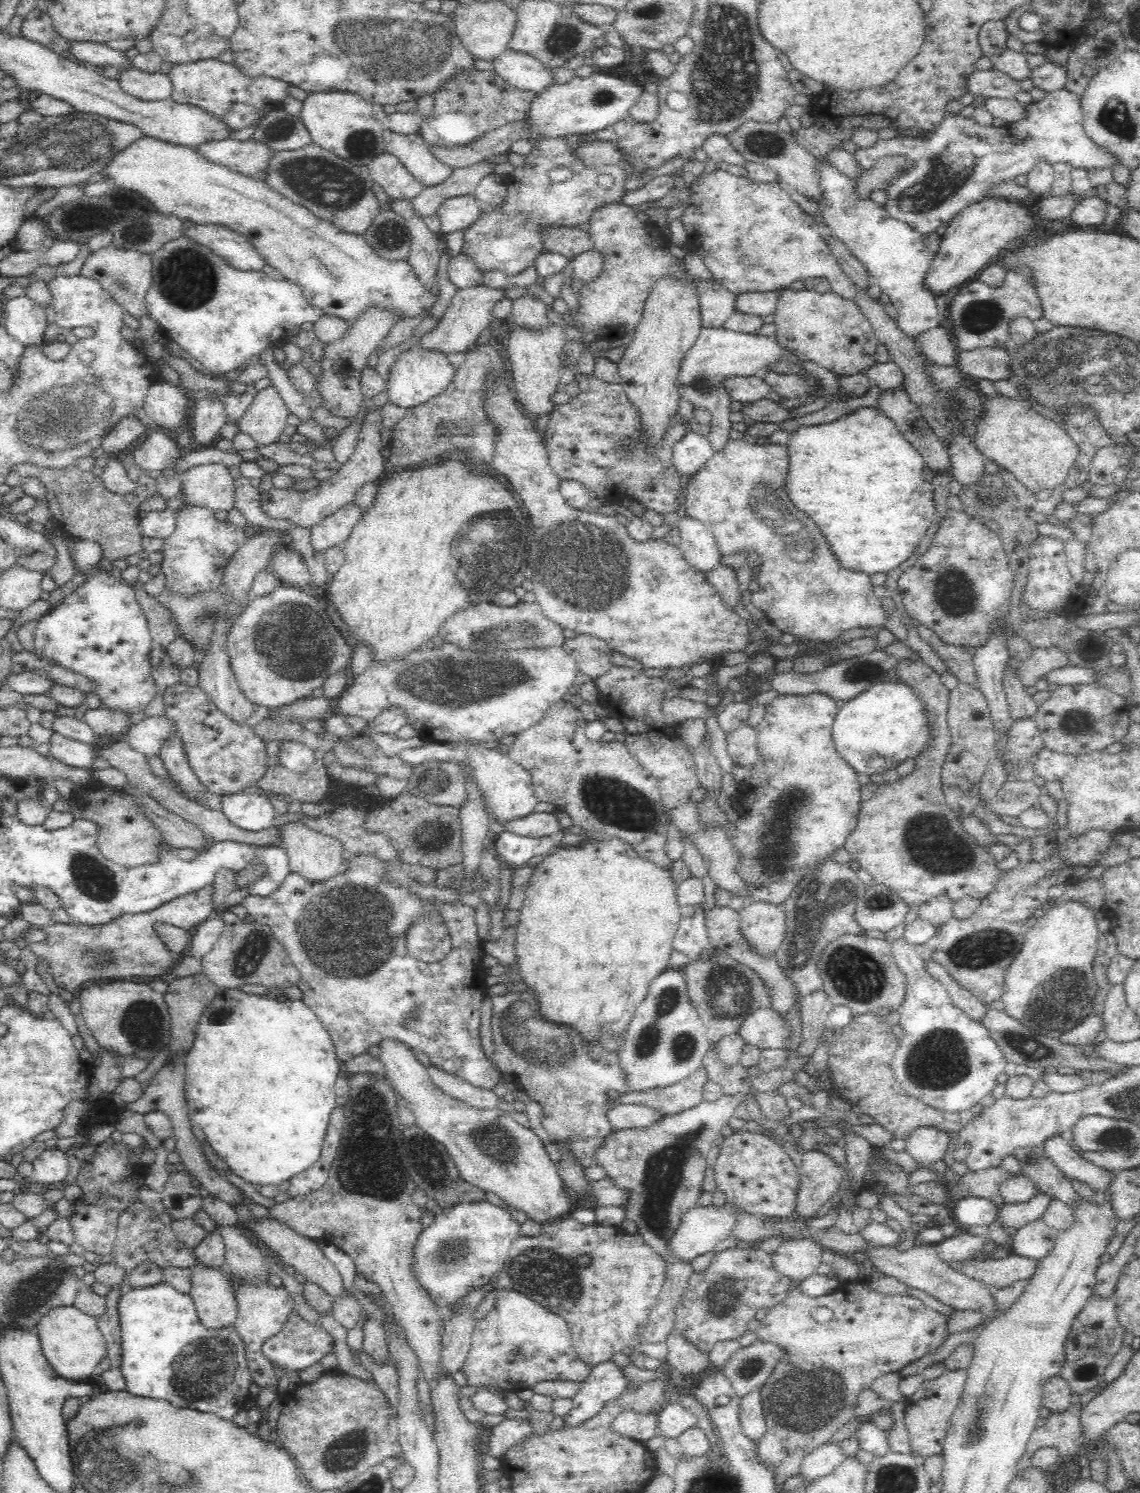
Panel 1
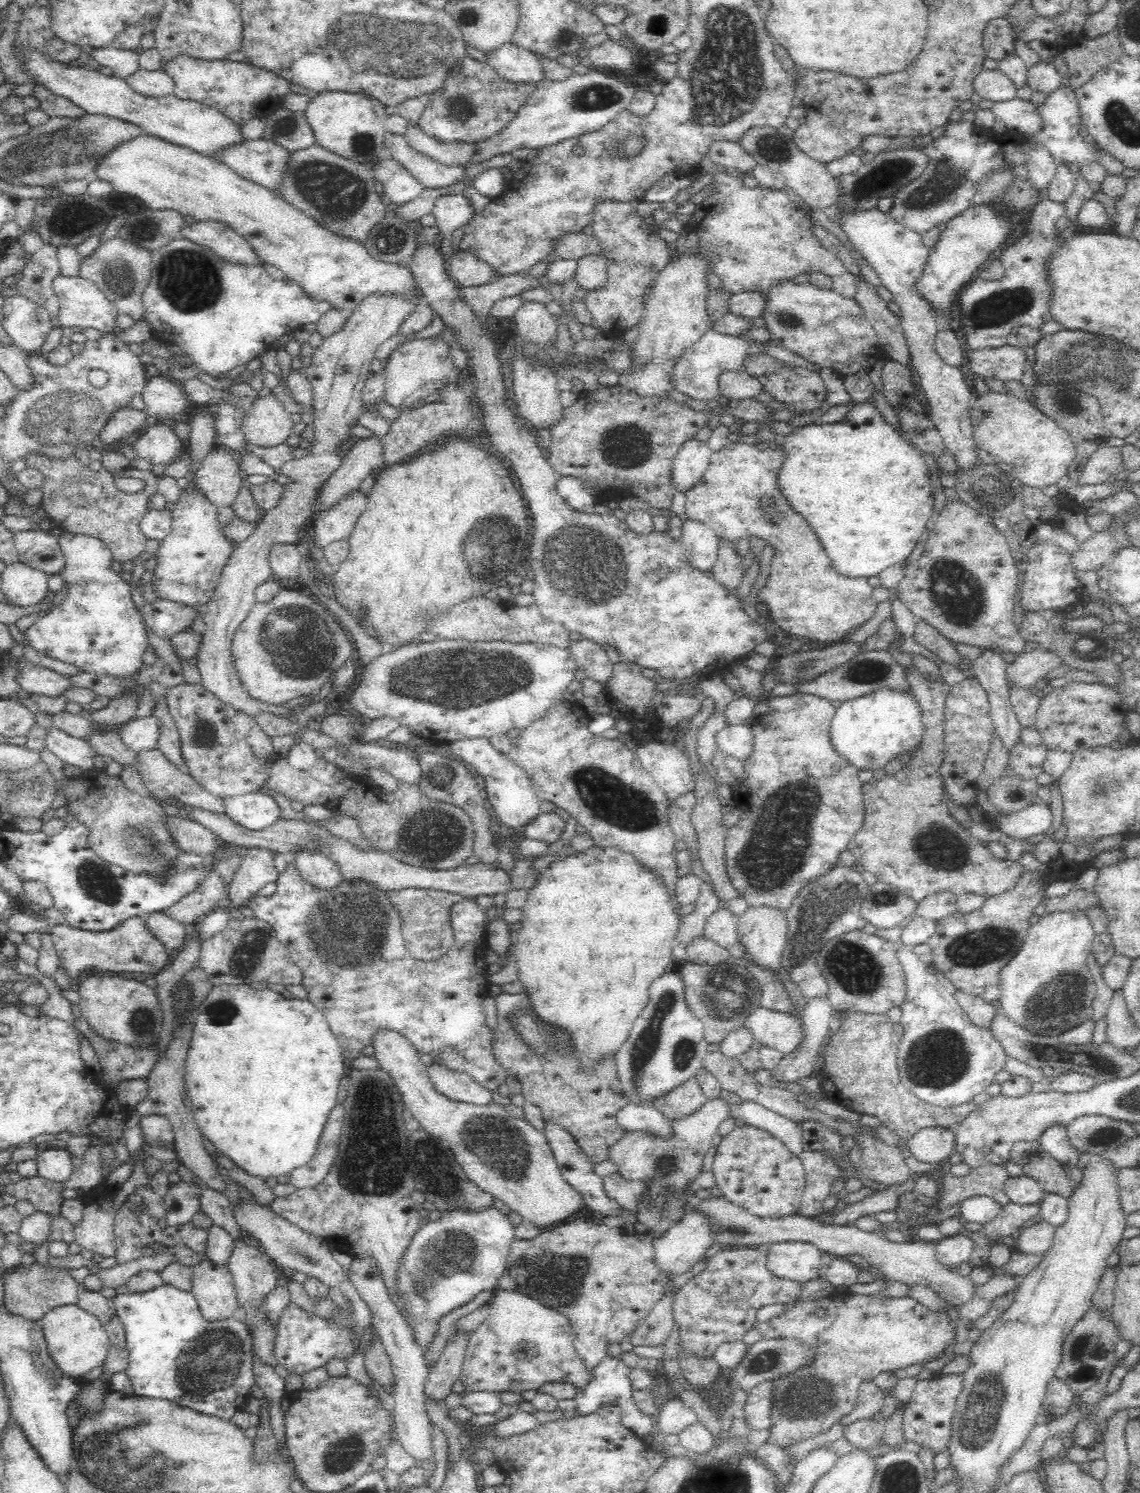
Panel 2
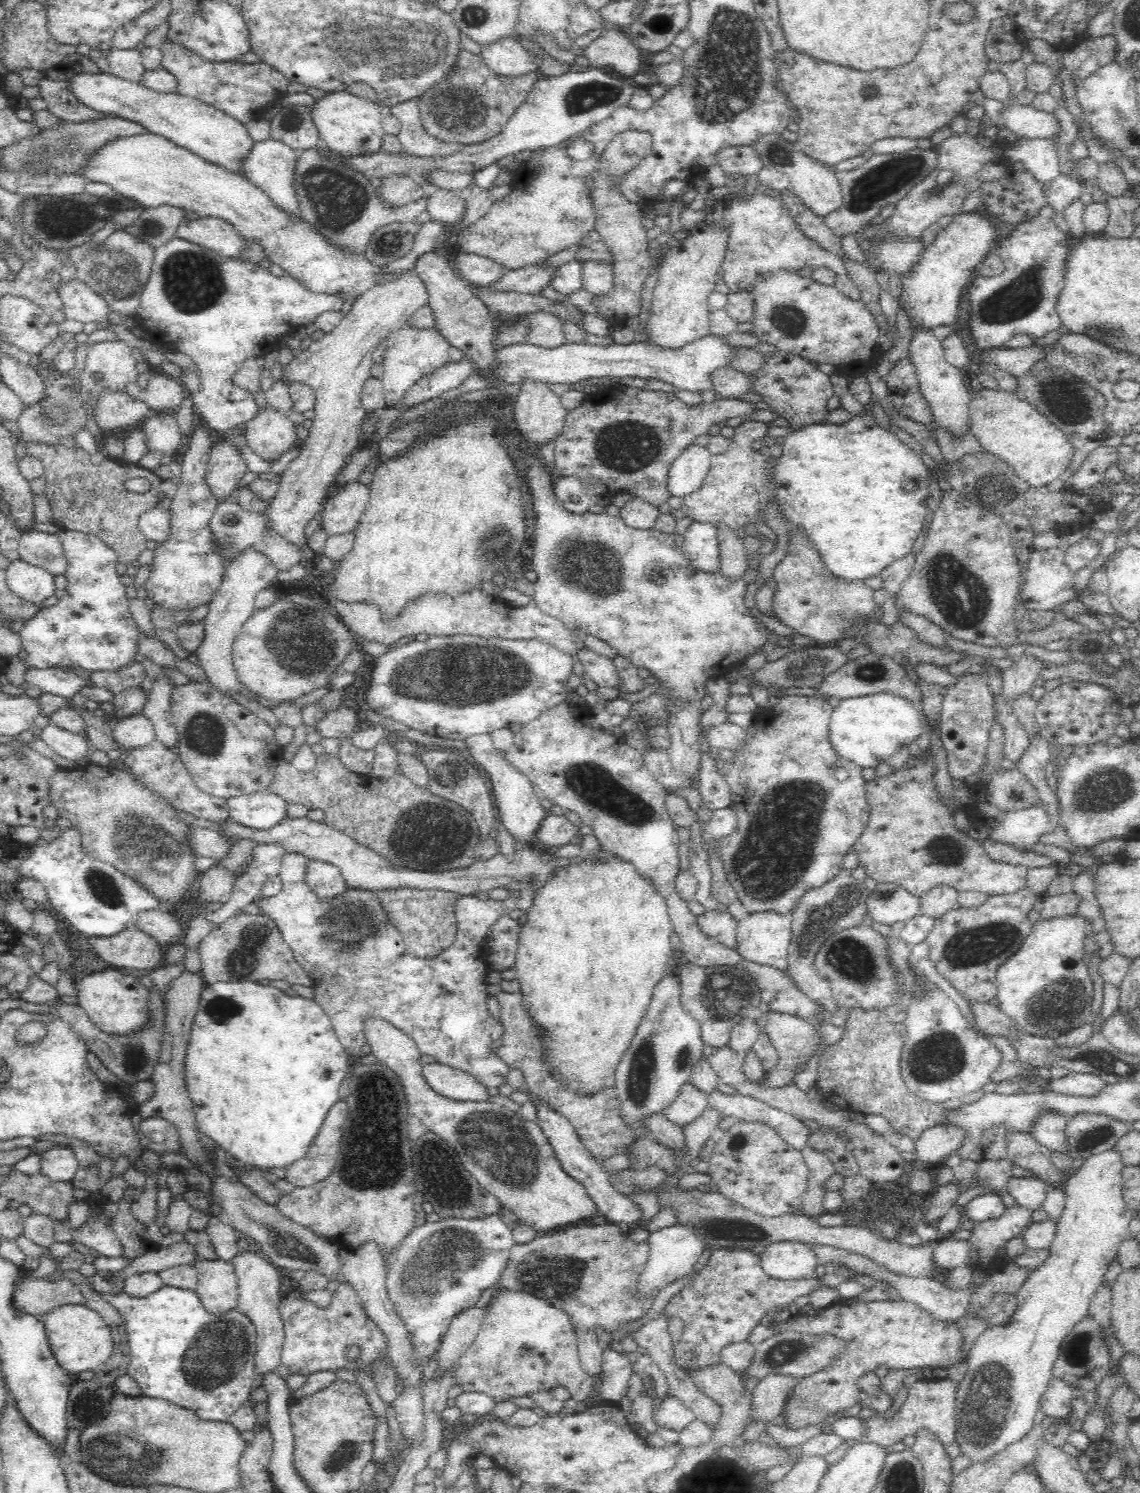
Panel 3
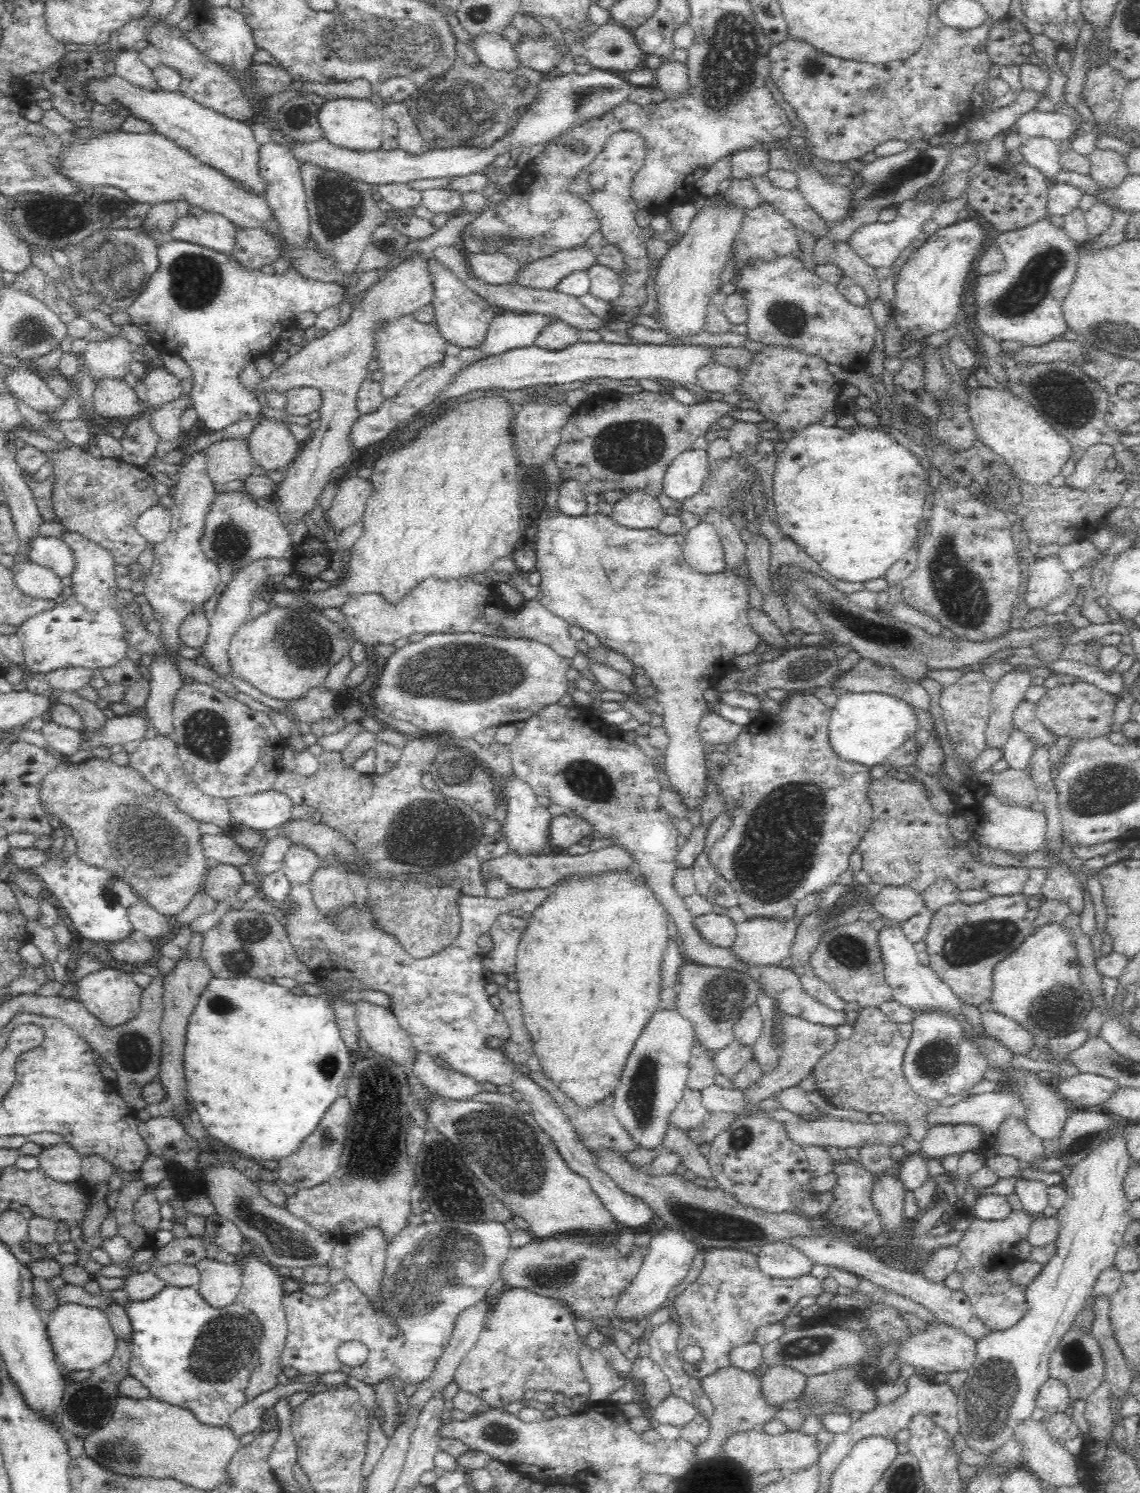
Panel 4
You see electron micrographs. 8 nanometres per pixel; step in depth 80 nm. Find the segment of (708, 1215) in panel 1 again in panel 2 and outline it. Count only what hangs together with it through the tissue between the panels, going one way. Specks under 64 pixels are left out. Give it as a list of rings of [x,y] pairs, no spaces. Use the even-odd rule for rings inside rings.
[[[686,1203],[685,1208],[686,1213],[678,1222],[674,1222],[652,1239],[653,1265],[659,1276],[665,1276],[666,1280],[694,1268],[714,1244],[705,1217],[693,1210],[692,1203]]]

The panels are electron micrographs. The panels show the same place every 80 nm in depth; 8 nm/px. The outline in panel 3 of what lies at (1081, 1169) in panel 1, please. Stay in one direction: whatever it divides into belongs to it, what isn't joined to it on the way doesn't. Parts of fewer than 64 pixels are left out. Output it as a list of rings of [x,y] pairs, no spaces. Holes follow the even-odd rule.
[[[1040,1110],[1034,1116],[1030,1134],[1050,1150],[1066,1154],[1065,1129],[1072,1118],[1070,1114],[1061,1114],[1056,1110]]]

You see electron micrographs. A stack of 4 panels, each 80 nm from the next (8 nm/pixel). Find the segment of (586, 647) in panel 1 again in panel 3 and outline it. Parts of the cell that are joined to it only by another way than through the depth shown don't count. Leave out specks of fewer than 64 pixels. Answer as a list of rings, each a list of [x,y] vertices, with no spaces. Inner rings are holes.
[[[586,647],[580,648],[576,657],[584,667],[586,677],[592,679],[598,686],[608,686],[620,691],[622,677],[608,656],[600,656]]]

